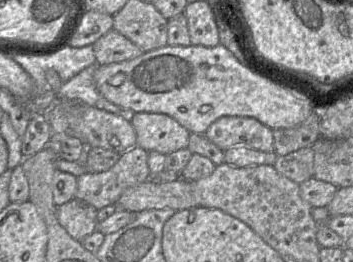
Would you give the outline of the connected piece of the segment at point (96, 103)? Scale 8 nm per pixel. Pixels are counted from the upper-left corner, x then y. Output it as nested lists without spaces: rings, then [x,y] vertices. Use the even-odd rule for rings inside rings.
[[[97,62],[80,71],[73,78],[63,83],[59,89],[59,98],[80,101],[89,106],[117,115],[129,115],[114,103],[108,101],[96,88],[94,73],[101,66]]]

